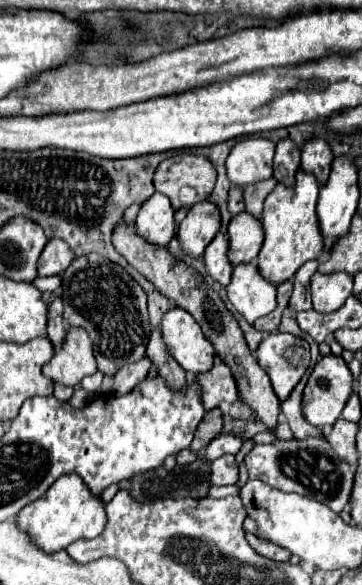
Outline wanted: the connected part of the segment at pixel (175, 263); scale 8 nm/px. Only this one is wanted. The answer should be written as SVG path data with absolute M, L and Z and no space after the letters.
M124 218L116 222L116 228L112 232L112 244L128 260L128 264L134 266L140 274L144 274L146 280L152 282L166 298L170 298L176 306L184 308L186 312L194 316L194 320L202 326L202 332L206 334L206 338L214 344L216 354L222 356L224 362L230 366L238 384L238 390L240 390L240 400L256 412L256 418L260 422L264 422L266 426L276 426L278 414L280 414L280 400L272 392L270 378L258 366L258 360L250 352L236 318L230 314L230 310L220 300L220 296L208 286L208 282L192 266L174 258L168 248L156 248L154 244L148 244L144 238L140 238L136 232L136 224L126 222Z

